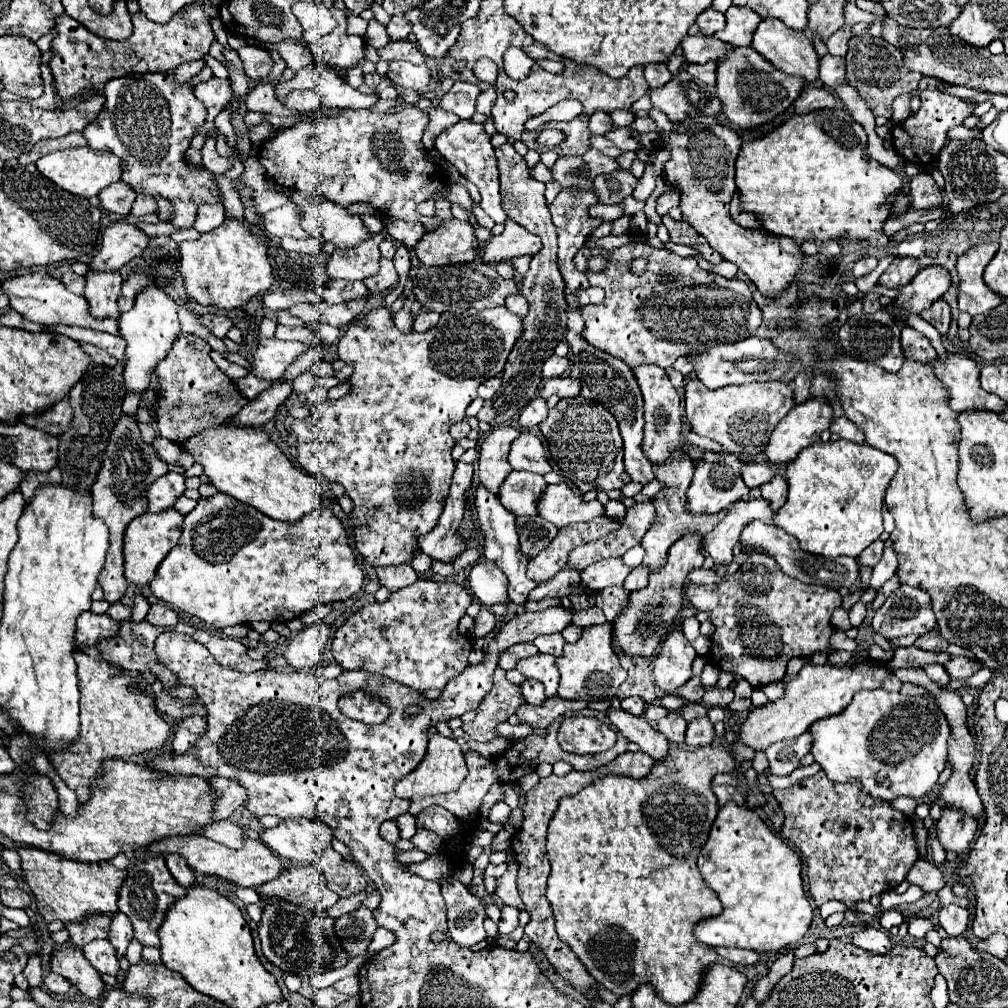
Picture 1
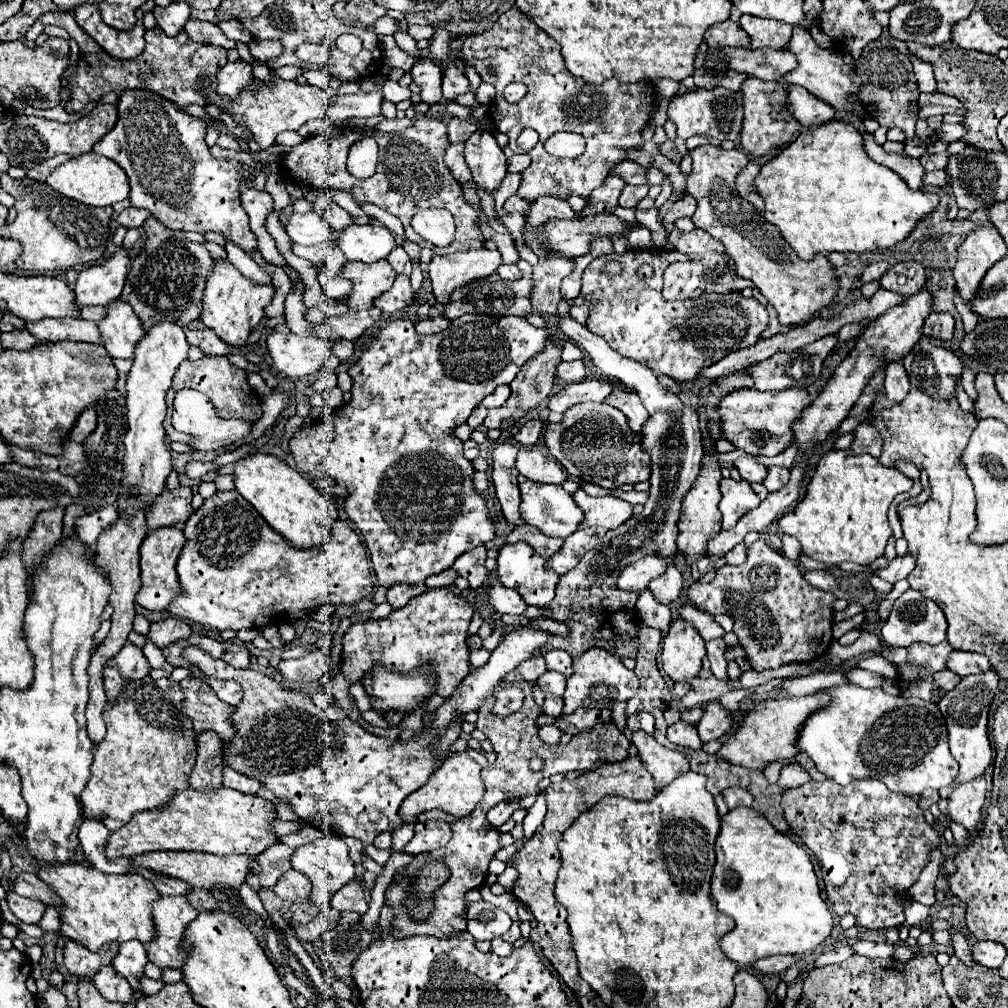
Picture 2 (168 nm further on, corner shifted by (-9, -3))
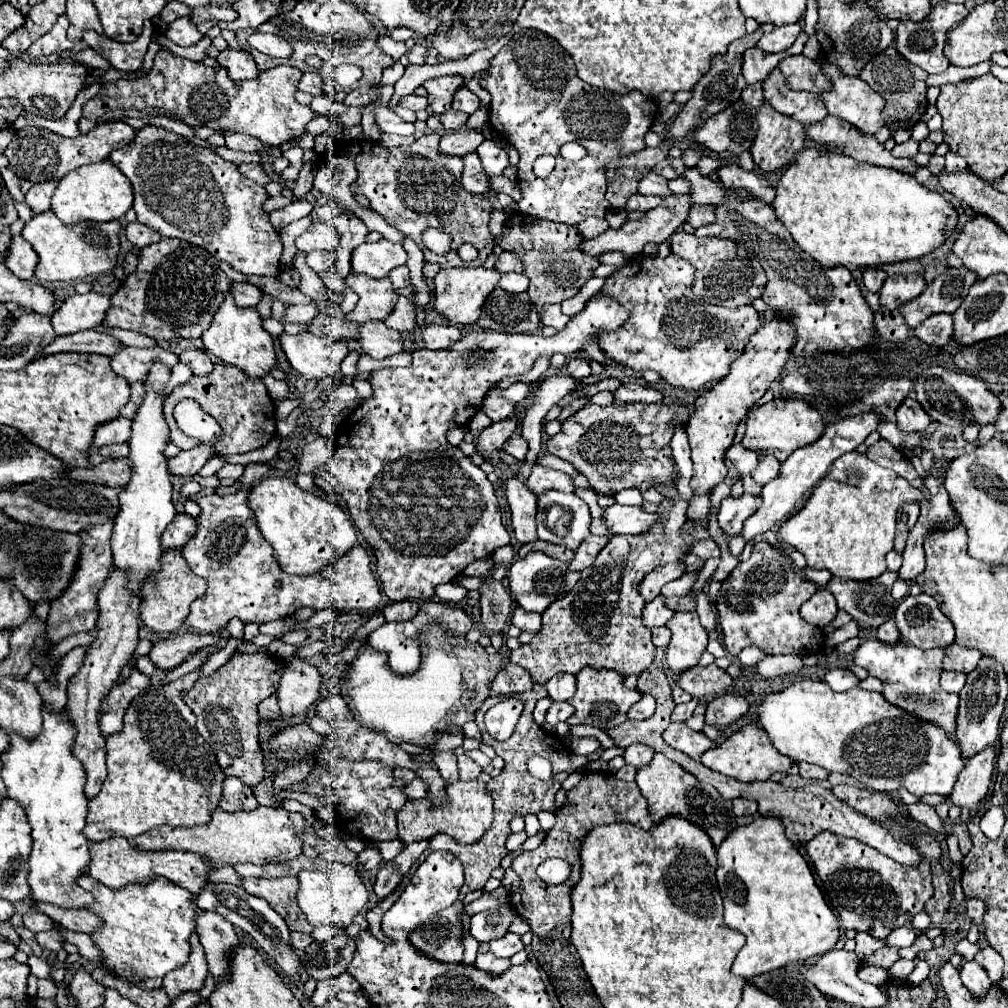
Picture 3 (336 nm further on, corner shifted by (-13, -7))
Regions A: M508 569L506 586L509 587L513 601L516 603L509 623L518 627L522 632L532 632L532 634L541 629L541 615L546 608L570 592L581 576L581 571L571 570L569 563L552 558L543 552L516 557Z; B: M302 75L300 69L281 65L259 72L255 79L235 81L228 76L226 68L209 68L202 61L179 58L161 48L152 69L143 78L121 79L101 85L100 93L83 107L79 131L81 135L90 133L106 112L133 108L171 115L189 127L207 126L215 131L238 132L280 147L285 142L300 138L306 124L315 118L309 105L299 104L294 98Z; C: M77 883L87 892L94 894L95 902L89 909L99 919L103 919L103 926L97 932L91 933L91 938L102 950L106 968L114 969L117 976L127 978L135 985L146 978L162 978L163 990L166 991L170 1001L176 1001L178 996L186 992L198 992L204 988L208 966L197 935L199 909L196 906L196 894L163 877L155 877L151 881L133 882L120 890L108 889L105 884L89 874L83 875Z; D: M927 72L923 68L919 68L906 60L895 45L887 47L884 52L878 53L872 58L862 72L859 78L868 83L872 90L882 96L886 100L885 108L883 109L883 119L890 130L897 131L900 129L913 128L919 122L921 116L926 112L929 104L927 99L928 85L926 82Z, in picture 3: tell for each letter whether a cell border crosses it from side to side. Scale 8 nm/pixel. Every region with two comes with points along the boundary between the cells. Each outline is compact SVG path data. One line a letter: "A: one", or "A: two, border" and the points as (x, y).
A: two, border (516, 606), (529, 611), (541, 614)
B: one
C: two, border (196, 935), (189, 940), (190, 953), (186, 962), (170, 971), (163, 979)
D: one

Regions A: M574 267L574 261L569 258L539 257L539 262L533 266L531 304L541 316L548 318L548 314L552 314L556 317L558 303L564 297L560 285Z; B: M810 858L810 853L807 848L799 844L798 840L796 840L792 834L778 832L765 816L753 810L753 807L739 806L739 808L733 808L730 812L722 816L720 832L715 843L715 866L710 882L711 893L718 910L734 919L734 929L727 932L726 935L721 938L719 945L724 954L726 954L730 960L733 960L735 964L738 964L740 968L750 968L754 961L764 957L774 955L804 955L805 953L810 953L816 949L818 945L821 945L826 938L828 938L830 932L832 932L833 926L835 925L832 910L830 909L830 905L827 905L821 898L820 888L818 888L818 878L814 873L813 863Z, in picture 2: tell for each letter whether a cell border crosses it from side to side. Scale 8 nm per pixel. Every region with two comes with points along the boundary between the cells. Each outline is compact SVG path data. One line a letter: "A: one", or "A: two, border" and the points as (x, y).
A: one
B: one

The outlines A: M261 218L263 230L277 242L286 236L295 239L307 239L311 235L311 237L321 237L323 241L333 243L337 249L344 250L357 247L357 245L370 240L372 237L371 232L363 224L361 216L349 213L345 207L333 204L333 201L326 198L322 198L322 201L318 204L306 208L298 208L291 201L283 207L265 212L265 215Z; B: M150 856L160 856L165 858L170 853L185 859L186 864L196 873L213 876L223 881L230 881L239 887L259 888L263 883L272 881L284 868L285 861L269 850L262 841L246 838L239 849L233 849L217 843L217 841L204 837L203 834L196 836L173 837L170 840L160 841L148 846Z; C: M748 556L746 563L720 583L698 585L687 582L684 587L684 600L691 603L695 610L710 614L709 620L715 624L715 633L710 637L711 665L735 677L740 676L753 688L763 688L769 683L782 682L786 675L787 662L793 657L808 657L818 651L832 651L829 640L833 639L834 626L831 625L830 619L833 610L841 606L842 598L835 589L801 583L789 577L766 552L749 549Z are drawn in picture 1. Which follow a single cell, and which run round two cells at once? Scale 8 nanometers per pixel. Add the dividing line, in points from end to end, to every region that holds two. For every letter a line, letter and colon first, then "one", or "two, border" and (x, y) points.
A: two, border (300, 208), (300, 224), (308, 235)
B: one
C: one

